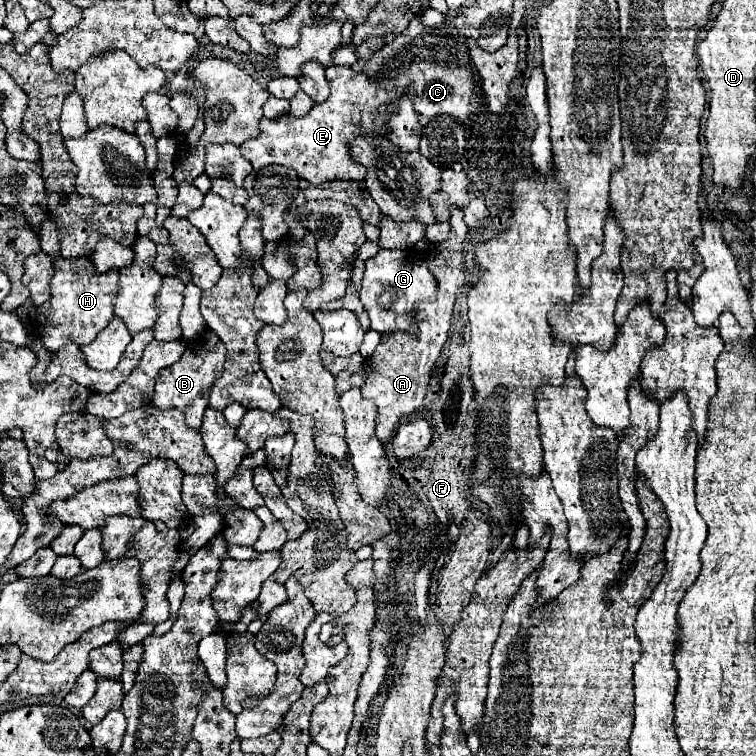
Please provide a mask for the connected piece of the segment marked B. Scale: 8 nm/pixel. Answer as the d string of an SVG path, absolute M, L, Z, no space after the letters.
M207 329L197 341L187 343L187 351L183 353L183 357L177 363L159 371L151 403L155 403L157 407L163 407L163 409L175 407L175 409L183 411L187 425L193 429L199 429L201 421L203 421L203 413L209 403L211 383L223 373L223 363L225 363L225 347L217 339L217 335Z

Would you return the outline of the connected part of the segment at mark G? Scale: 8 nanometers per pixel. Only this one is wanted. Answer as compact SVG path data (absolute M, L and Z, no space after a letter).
M379 249L375 257L365 261L365 275L361 285L361 303L371 319L371 329L385 335L405 331L411 337L417 335L415 307L421 301L435 301L437 279L427 269L423 259L411 257L401 249Z

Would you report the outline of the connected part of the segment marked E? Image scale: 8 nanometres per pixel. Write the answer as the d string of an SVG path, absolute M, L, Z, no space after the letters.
M331 65L325 73L331 81L331 95L325 103L315 105L305 117L283 115L279 119L261 119L259 137L241 145L241 153L251 161L253 169L277 163L297 171L301 179L315 185L331 179L363 181L365 167L357 165L349 155L349 143L355 137L385 137L407 153L419 149L423 125L407 91L385 89L367 73L353 71L351 65Z

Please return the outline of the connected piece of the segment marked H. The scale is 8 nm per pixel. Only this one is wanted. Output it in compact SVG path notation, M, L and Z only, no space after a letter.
M73 257L55 261L55 275L51 281L51 299L37 307L37 321L43 327L43 345L59 351L65 343L89 345L113 319L113 299L119 291L119 271L95 275L93 263L87 257Z

